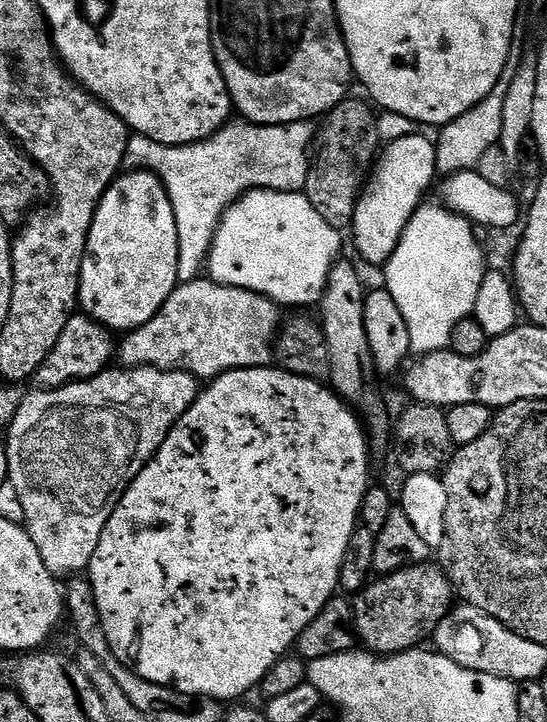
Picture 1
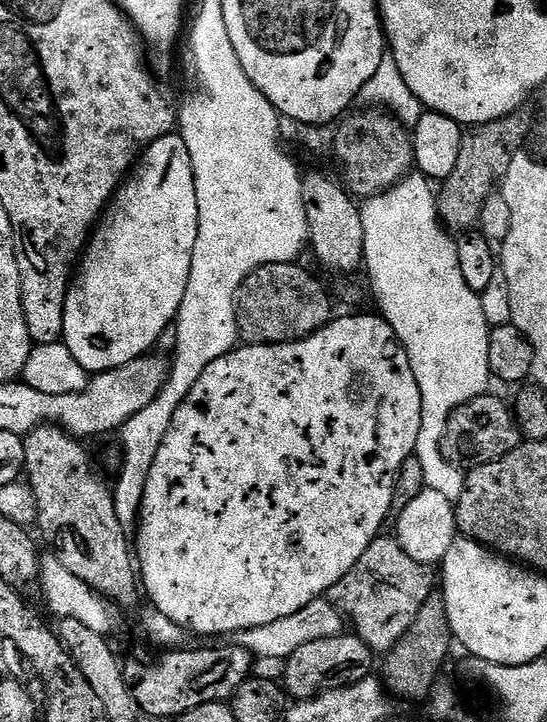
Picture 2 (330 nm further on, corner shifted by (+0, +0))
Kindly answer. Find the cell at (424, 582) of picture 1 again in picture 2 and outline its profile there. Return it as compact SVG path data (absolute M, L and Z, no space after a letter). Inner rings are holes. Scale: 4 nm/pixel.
M341 634L334 638L322 638L318 642L306 642L306 646L294 650L285 666L282 687L293 701L309 700L319 692L329 692L335 688L345 688L367 680L373 675L374 653L355 634Z

